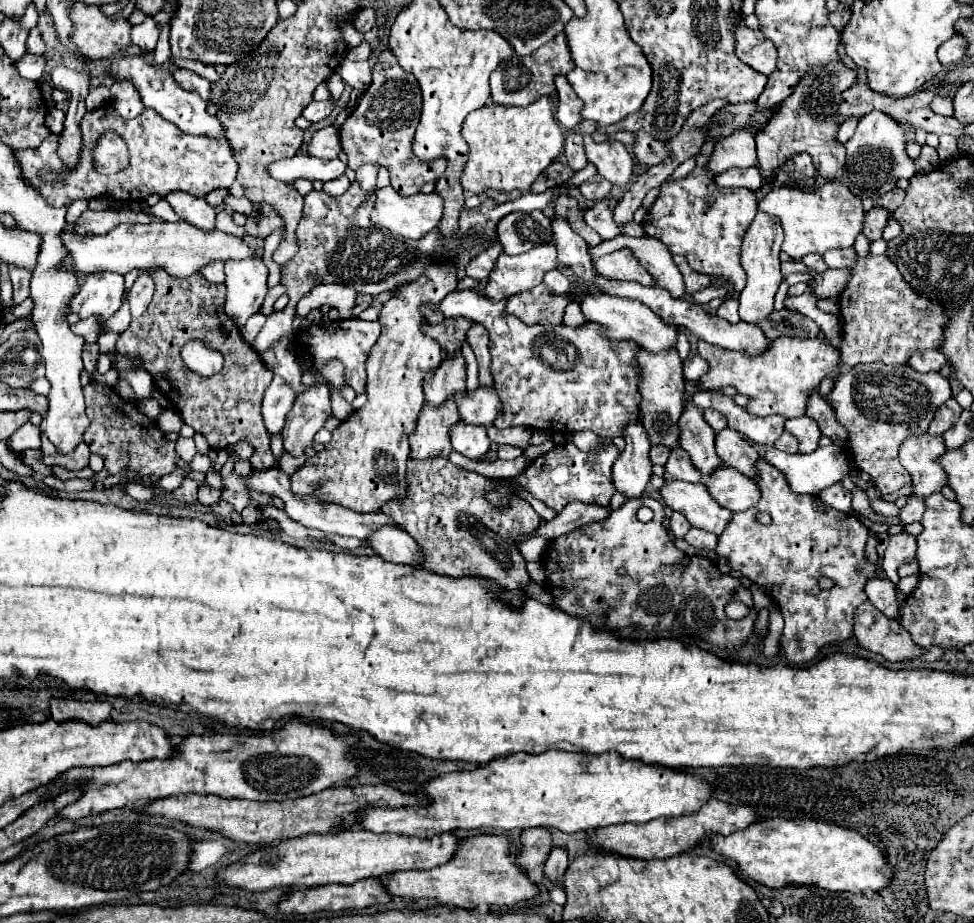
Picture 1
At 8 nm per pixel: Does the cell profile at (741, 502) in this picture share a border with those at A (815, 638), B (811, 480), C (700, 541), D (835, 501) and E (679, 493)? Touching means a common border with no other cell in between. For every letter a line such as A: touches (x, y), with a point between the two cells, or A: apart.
A: touches (756, 502)
B: apart
C: apart
D: apart
E: touches (715, 498)

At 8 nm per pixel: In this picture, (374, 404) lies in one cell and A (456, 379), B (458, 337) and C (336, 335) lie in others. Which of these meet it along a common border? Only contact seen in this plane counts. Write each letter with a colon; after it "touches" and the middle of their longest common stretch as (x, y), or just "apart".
A: touches (425, 377)
B: touches (432, 338)
C: touches (368, 354)

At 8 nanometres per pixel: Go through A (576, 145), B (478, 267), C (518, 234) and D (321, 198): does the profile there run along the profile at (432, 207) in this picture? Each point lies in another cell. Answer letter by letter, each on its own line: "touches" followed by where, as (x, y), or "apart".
A: apart
B: apart
C: apart
D: touches (391, 231)

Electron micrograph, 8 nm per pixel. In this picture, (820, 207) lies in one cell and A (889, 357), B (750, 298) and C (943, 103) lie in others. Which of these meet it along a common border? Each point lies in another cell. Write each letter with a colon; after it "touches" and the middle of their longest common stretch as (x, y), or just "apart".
A: touches (837, 249)
B: touches (781, 227)
C: apart

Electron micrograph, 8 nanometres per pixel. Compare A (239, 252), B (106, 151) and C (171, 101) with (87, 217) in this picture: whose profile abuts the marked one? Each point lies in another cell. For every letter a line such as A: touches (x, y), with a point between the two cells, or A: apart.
A: touches (124, 222)
B: apart
C: apart

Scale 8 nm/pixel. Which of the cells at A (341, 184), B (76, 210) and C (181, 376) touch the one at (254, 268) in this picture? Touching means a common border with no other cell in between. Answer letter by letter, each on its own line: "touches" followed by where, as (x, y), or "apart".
A: apart
B: apart
C: touches (224, 307)

